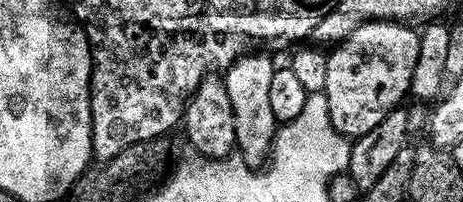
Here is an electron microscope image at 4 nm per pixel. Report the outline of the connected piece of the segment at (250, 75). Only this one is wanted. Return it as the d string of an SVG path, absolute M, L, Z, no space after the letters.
M251 54L240 55L226 68L222 81L233 105L235 147L238 154L243 156L244 163L259 165L270 156L271 142L275 139L277 130L277 120L273 117L273 108L269 106L269 84L273 81L273 73L277 67L276 64L271 64L269 56Z

